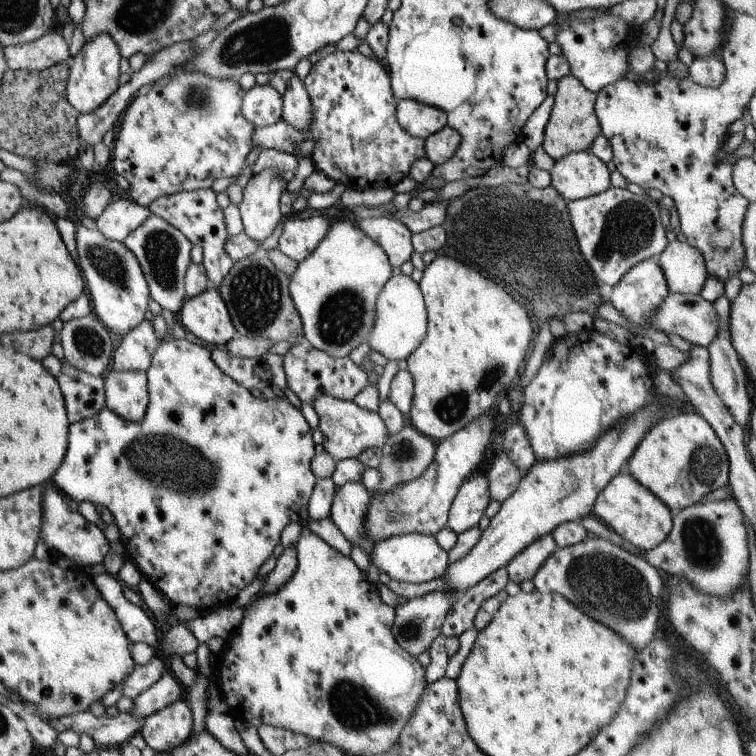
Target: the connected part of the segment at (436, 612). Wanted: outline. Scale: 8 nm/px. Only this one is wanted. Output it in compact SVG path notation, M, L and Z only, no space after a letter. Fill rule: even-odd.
M447 590L445 592L429 592L418 598L407 599L405 604L397 605L394 608L394 618L390 629L397 645L405 650L409 656L415 658L427 651L431 642L440 635L441 624L443 624L445 614L449 612L455 597Z

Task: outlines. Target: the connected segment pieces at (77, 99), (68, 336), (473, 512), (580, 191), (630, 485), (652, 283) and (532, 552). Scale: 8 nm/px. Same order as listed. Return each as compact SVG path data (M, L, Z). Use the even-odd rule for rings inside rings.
M99 32L95 38L87 40L75 56L69 58L69 74L66 81L65 98L73 110L79 114L89 114L106 102L119 88L119 52L108 34Z
M94 315L64 322L58 339L66 364L92 376L103 374L112 357L113 346L108 331Z
M483 470L464 481L457 490L446 517L446 526L458 535L476 526L490 503Z
M589 151L571 152L555 161L548 172L550 186L565 202L600 194L610 188L605 163Z
M621 471L609 480L607 486L597 494L591 512L606 528L641 551L659 546L672 528L673 512L667 510L667 506L663 506L663 502L659 502L647 488L639 486L639 482L635 482L627 471Z
M645 260L635 264L631 270L627 270L625 275L613 286L608 302L609 306L613 306L623 318L631 324L649 330L649 318L651 314L659 308L659 304L668 296L665 278L663 272L658 270L656 260Z
M551 532L537 538L535 542L523 548L521 552L515 554L504 567L508 580L519 585L525 580L531 581L539 566L545 562L549 555L555 550Z

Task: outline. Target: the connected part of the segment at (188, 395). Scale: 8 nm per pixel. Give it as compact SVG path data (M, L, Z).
M167 339L160 342L159 346L155 350L153 357L151 358L151 363L147 371L145 371L145 378L147 380L147 407L145 410L145 415L141 422L127 422L123 420L123 418L119 418L117 414L113 414L111 410L107 408L101 408L97 414L93 414L91 417L71 423L68 427L68 438L66 445L66 452L64 458L62 459L62 464L58 467L58 471L53 474L53 477L50 481L50 484L55 486L56 489L59 489L62 495L67 498L70 502L74 502L75 504L79 504L81 502L89 502L93 505L99 504L99 506L105 507L111 516L113 517L114 524L117 526L119 530L119 540L121 541L122 547L124 549L124 554L126 555L126 560L131 562L131 564L135 564L135 568L137 568L137 572L142 578L145 578L149 584L151 584L163 597L169 599L169 605L177 606L190 606L196 609L198 612L209 612L213 609L216 609L220 606L225 606L226 604L231 604L234 600L235 596L239 593L240 590L243 590L246 586L248 586L254 577L257 577L257 572L259 572L259 568L263 566L264 561L267 558L272 556L273 548L275 545L280 542L279 535L281 534L281 530L285 528L285 525L293 522L298 525L303 525L304 523L309 522L309 516L307 514L307 506L309 496L311 495L312 489L314 488L316 479L314 478L311 470L309 468L309 461L313 458L314 452L314 444L311 439L312 430L305 422L305 418L301 415L300 410L295 408L293 404L289 403L285 397L279 396L279 398L275 398L273 400L264 400L261 398L253 398L250 392L247 391L243 386L236 384L231 378L228 378L215 364L213 364L213 360L211 360L210 352L204 347L197 346L197 344L192 344L191 342L187 342L187 340L174 340Z

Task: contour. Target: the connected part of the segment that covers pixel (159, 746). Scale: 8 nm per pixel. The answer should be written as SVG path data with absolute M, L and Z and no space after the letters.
M184 697L147 716L138 734L154 753L165 753L186 742L192 724L192 714Z

